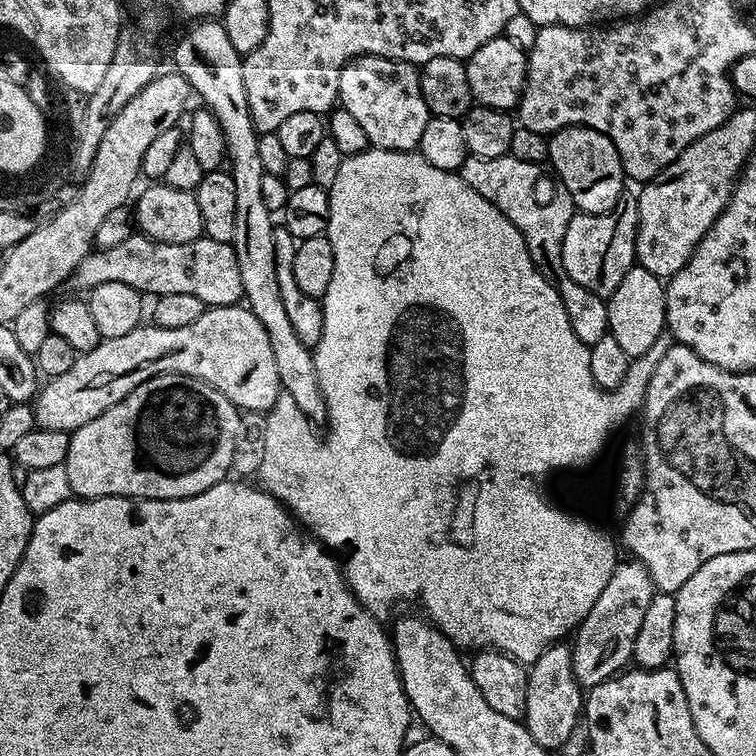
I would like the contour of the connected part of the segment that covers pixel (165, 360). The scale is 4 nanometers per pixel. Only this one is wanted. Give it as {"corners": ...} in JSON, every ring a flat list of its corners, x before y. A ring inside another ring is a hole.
{"corners":[[226,304,209,307,202,314,202,318,190,322,190,326,166,330,148,322,130,330,130,334,122,334,122,338,101,339,100,344,94,346,94,350,77,355,74,366,70,366,66,374,51,377,45,383,48,385,39,389,34,400,36,423,46,430,62,430,71,434,86,426,86,422,98,418,98,414,105,412,112,404,122,402,122,398,126,398,130,390,142,386,142,382,162,374,182,374,198,378,214,386,214,390,218,390,231,404,245,413,267,413,282,395,278,365,274,362,274,350,270,350,270,334,266,334,262,322,254,318,247,306]]}

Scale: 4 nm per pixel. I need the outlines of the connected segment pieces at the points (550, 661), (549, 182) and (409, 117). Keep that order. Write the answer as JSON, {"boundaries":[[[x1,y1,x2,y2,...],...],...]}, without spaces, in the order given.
{"boundaries":[[[567,643,551,644,528,668,526,710,522,723,534,738,534,742,538,742,538,746,549,750,560,750,566,738,572,733,575,724,582,718,582,687,575,680,574,670,571,669,571,652,572,649]],[[509,154,498,158,469,156,461,163,458,174,470,190,482,194,486,202,495,206,520,231,534,266,556,285,562,306,566,306,566,318,570,318,570,330,591,346,608,335,608,302,605,297,586,290,586,286,578,286,562,266,562,238,566,238,566,226,570,226,574,205,570,190,566,190,551,171,544,170,539,164,522,162,522,158]],[[362,56,344,67,340,75,339,103,361,124,362,130,366,130,369,145,373,148,384,148,388,152,419,149,422,130,426,130,426,122,430,119,428,107,422,98,417,65,401,60,387,60,381,56]]]}

